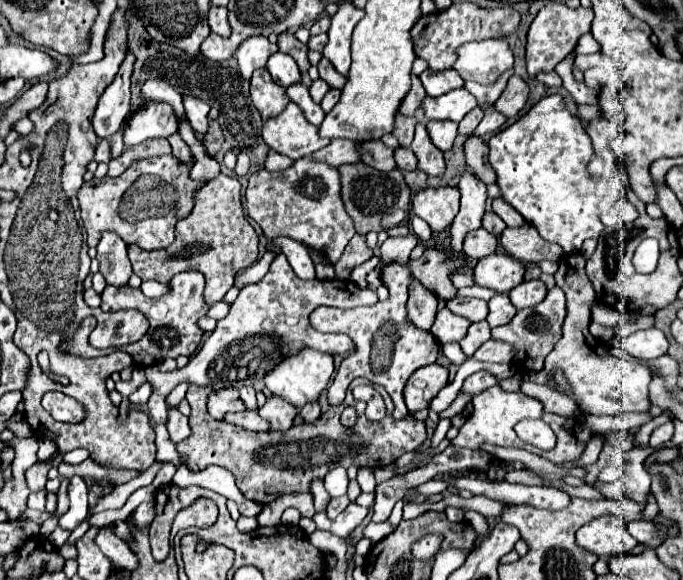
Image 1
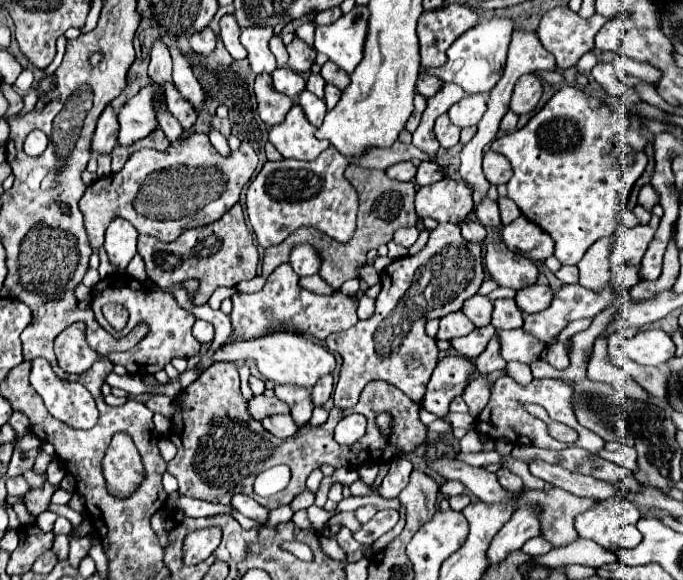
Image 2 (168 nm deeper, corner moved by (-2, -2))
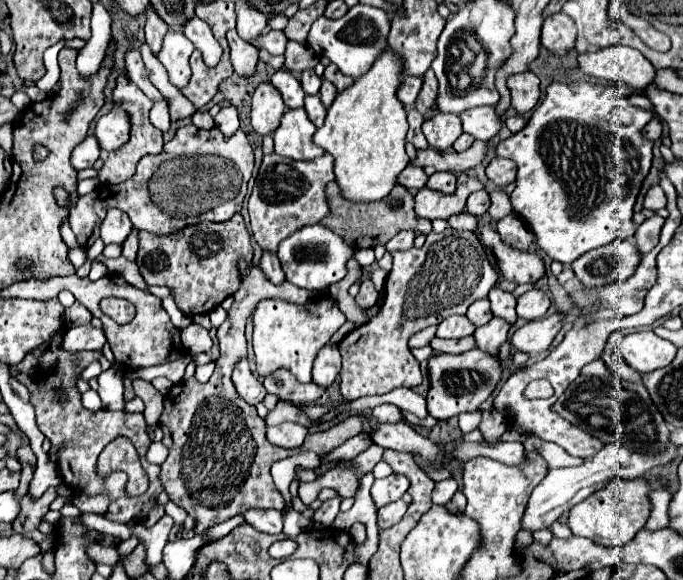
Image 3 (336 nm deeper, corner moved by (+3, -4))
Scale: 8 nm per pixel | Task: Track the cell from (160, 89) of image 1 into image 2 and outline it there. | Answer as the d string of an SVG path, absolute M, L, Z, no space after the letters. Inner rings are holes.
M156 41L152 47L152 59L148 67L148 75L154 83L172 83L172 57L162 41Z

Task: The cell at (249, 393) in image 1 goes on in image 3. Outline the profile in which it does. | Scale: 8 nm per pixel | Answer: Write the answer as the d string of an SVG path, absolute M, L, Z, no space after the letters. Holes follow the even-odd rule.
M241 359L241 361L235 365L233 383L235 383L235 387L237 387L237 393L239 393L249 405L261 403L263 397L267 395L265 387L257 381L257 377L253 377L247 359Z

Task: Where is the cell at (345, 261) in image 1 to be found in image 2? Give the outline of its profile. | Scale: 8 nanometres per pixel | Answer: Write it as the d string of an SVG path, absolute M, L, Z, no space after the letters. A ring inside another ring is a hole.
M364 263L358 267L358 277L364 281L364 285L376 285L380 283L380 275L376 273L376 269L370 265L370 263Z

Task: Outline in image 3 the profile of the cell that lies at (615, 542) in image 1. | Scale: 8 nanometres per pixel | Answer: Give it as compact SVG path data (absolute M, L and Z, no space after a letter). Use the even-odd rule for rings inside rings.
M647 477L611 479L603 489L595 491L567 513L567 525L575 535L587 537L599 545L615 547L619 543L627 543L649 519L651 513L649 493L651 493L651 481Z

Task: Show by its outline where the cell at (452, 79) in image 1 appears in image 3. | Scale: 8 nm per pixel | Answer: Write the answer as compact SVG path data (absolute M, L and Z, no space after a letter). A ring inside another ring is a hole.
M403 77L399 89L397 89L397 99L409 107L415 103L417 95L419 95L419 87L421 87L421 77Z

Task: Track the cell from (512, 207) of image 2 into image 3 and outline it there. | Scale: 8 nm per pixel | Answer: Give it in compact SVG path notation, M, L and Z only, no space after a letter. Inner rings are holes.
M503 189L491 191L489 197L491 197L491 207L489 207L487 213L489 213L495 221L503 219L505 215L509 215L509 213L513 211L513 209L511 209L511 201L509 201L509 195L507 195Z

